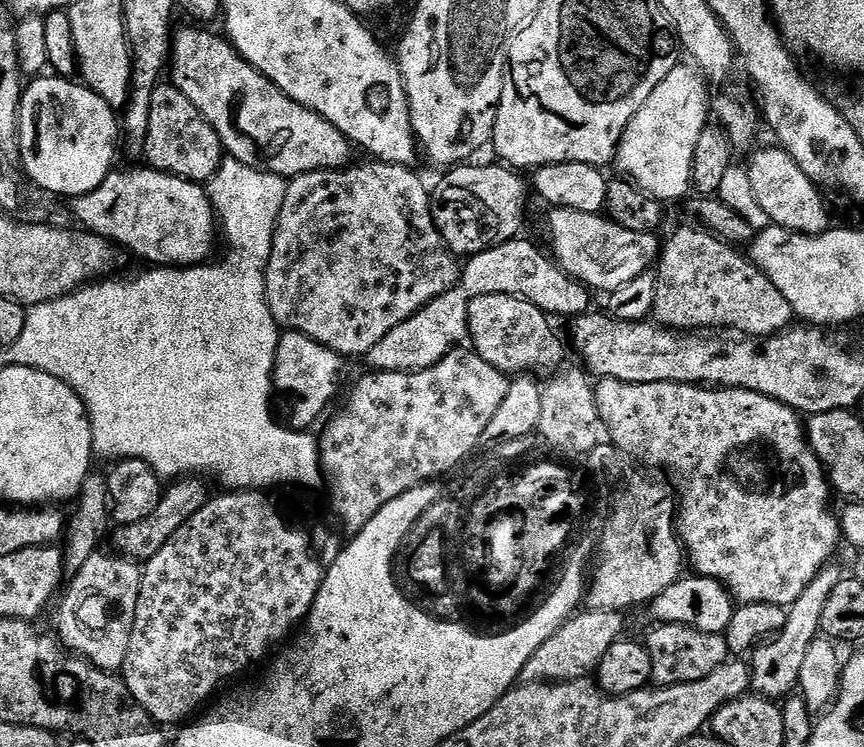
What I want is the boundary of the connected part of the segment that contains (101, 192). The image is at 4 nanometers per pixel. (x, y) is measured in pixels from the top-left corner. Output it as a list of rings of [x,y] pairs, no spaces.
[[[143,166],[144,168],[136,168],[133,172],[113,171],[112,175],[104,180],[102,186],[85,196],[75,197],[72,212],[81,220],[83,227],[89,232],[93,232],[95,236],[101,236],[112,241],[113,245],[125,248],[128,252],[133,252],[136,256],[141,256],[144,260],[149,260],[152,266],[167,266],[169,268],[194,268],[201,264],[209,263],[213,259],[212,251],[216,248],[216,236],[218,240],[218,213],[212,206],[212,199],[208,196],[208,189],[203,183],[194,180],[183,180],[177,176],[170,175],[169,172],[157,172],[151,166]]]

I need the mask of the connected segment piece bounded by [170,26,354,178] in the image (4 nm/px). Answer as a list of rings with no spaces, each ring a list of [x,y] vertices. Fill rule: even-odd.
[[[203,27],[184,28],[175,33],[172,41],[172,54],[170,57],[171,83],[214,126],[218,138],[224,144],[224,152],[238,162],[251,168],[258,168],[261,172],[272,172],[276,176],[295,178],[311,172],[335,172],[337,168],[346,168],[353,163],[352,152],[354,145],[347,140],[338,129],[326,118],[322,118],[314,110],[294,102],[270,78],[266,78],[257,68],[250,66],[232,47],[223,35],[211,36],[203,32]]]

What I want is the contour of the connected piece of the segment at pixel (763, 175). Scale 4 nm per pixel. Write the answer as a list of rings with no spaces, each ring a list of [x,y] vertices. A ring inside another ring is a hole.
[[[764,148],[753,158],[752,165],[748,168],[748,184],[752,187],[752,196],[756,199],[757,206],[772,219],[769,221],[775,227],[801,232],[807,236],[817,236],[833,227],[834,220],[824,201],[825,193],[783,148]]]

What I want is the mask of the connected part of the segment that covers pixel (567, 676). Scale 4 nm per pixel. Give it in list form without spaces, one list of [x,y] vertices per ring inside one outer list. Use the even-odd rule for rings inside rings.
[[[584,610],[573,615],[525,666],[523,679],[528,682],[567,682],[591,677],[609,650],[625,635],[624,619],[626,616],[622,612]]]

